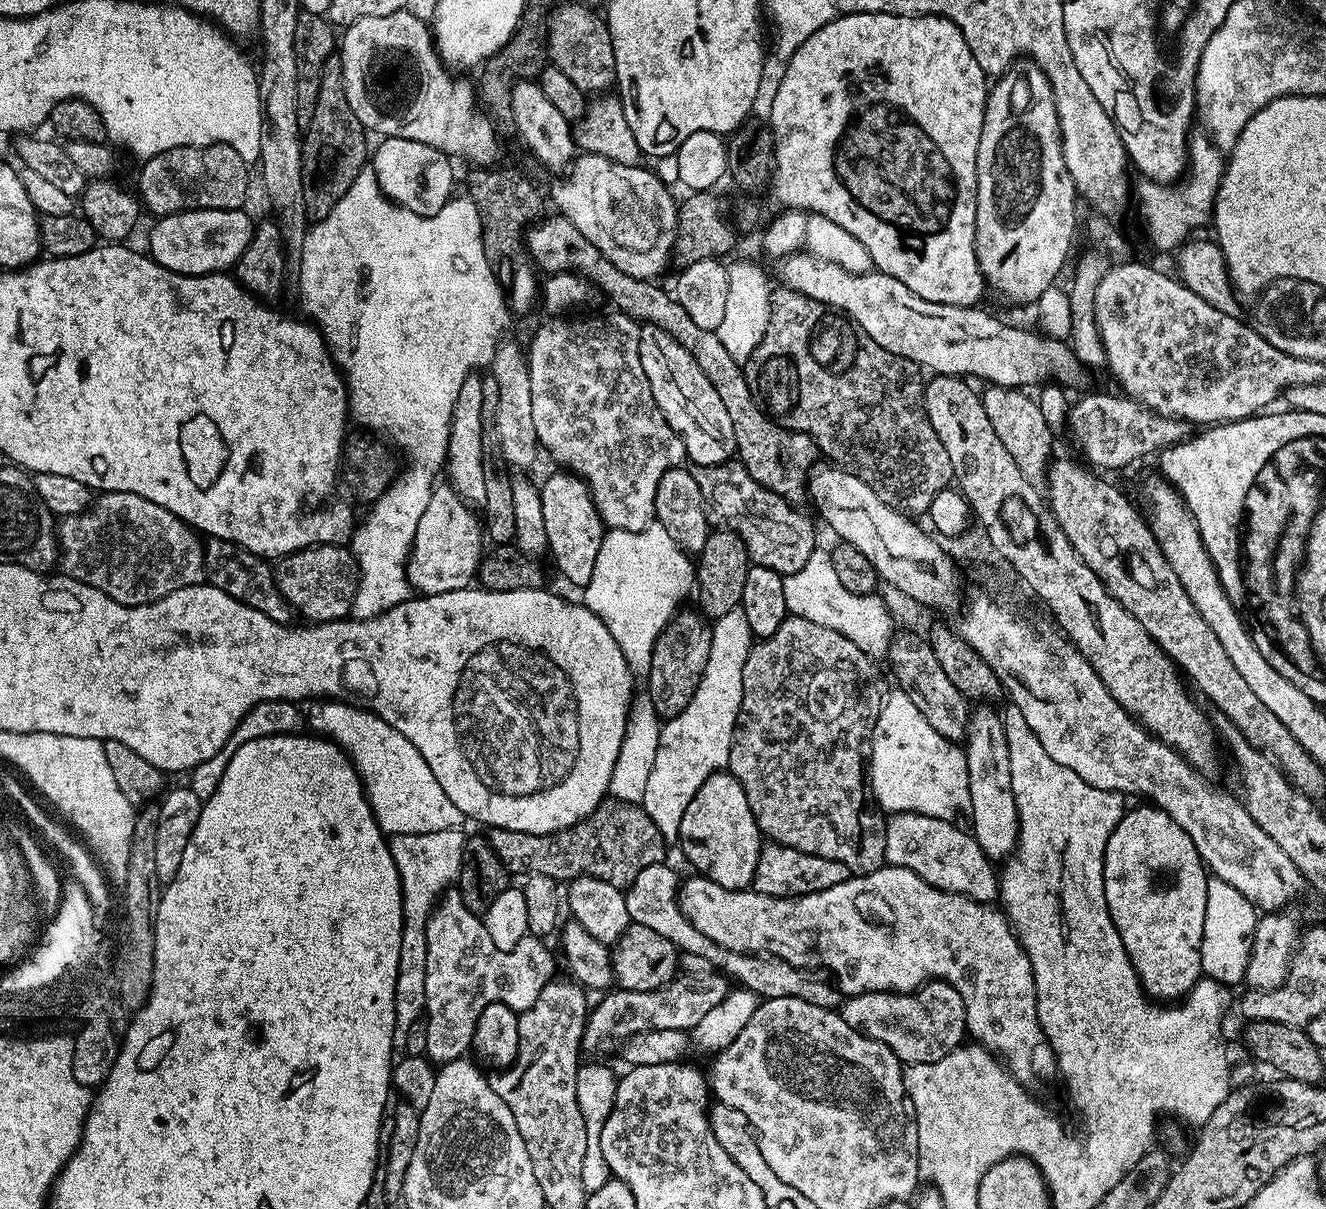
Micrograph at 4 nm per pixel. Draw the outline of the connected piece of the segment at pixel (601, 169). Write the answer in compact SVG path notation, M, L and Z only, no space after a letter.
M580 154L573 159L570 167L567 169L566 175L552 188L552 200L556 203L555 211L559 215L564 216L570 222L574 222L574 226L578 230L578 234L582 234L582 238L587 238L593 246L598 246L598 250L602 250L602 254L610 262L614 262L614 266L618 266L618 270L622 270L622 274L630 274L630 278L638 278L639 280L655 281L656 276L660 276L668 268L668 260L673 259L674 249L676 247L676 231L678 230L678 200L672 197L673 189L669 185L656 176L655 171L644 169L640 164L619 164L605 156L594 156L591 154Z

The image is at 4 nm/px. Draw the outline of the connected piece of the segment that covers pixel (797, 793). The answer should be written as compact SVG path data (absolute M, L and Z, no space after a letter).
M789 614L772 636L757 639L748 651L746 666L742 666L742 706L738 710L730 742L727 766L727 771L731 772L734 778L738 778L742 790L746 790L746 802L750 802L750 810L758 822L761 837L767 838L773 844L784 844L811 856L842 862L842 866L846 866L852 874L873 872L886 864L886 816L876 801L870 798L870 784L866 779L870 772L874 726L886 695L884 676L876 664L879 663L862 650L858 650L858 646L854 646L850 638L838 634L836 630L829 630L826 626L818 626L818 622L806 622L806 618Z

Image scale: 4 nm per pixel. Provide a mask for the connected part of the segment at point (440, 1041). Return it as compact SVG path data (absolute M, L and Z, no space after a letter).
M445 891L426 926L425 1050L433 1065L461 1059L471 1049L474 1026L486 1006L505 1004L517 1014L534 1006L538 994L557 975L556 960L544 944L529 934L514 950L498 950L486 934L483 919L466 910L459 891Z

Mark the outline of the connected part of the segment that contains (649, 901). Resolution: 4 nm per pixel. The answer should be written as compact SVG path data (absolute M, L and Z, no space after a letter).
M657 862L639 872L638 877L625 891L626 908L629 921L646 926L647 929L661 934L674 945L677 951L696 956L709 964L709 967L723 972L741 987L751 990L761 999L798 997L810 1005L832 1008L835 1000L839 999L839 991L833 983L821 975L804 971L782 962L776 957L754 956L744 952L726 951L724 947L712 942L706 934L694 928L693 924L681 913L679 906L680 877L667 863Z

